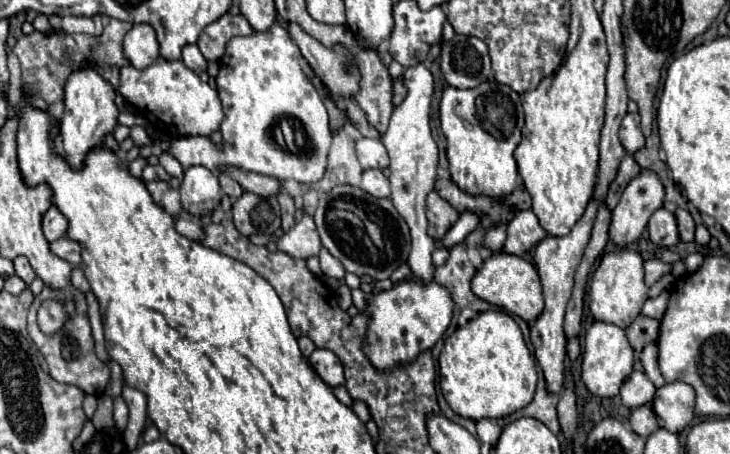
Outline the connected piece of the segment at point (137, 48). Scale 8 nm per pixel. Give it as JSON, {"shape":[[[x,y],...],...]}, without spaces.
{"shape":[[[134,25],[124,37],[124,55],[136,69],[150,67],[160,57],[156,31],[150,25]]]}

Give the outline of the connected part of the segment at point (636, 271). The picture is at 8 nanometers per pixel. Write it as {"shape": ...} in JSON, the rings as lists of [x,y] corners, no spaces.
{"shape":[[[616,249],[602,255],[602,261],[594,271],[590,283],[590,311],[596,321],[614,323],[624,329],[640,315],[640,309],[648,299],[642,263],[644,263],[642,255],[632,249]]]}

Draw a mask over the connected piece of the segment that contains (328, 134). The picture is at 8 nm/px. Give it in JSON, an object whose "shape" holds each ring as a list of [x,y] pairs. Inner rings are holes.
{"shape":[[[274,23],[268,33],[266,31],[254,31],[248,37],[232,37],[226,45],[226,53],[220,59],[224,63],[220,63],[220,71],[216,77],[216,91],[220,95],[222,107],[224,107],[224,121],[222,121],[222,139],[224,139],[224,147],[222,147],[222,155],[224,155],[224,165],[232,165],[238,167],[242,171],[252,171],[258,175],[268,175],[274,179],[294,179],[298,183],[316,183],[324,177],[322,173],[322,163],[324,163],[324,171],[326,171],[326,159],[328,159],[328,149],[330,149],[330,141],[334,137],[334,131],[330,131],[330,119],[328,119],[328,111],[326,105],[320,97],[316,87],[311,80],[310,65],[302,67],[302,55],[296,47],[296,43],[290,39],[290,33],[286,27],[282,27],[280,23]],[[280,117],[296,117],[308,133],[310,145],[312,145],[312,155],[294,155],[288,153],[284,149],[280,149],[274,139],[272,139],[272,127],[276,125],[276,121]]]}

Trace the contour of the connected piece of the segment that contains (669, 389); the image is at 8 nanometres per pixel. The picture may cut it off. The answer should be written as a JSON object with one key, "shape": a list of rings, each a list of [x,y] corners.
{"shape":[[[682,381],[666,383],[656,391],[652,407],[656,415],[662,419],[662,427],[680,433],[694,419],[694,387]]]}

